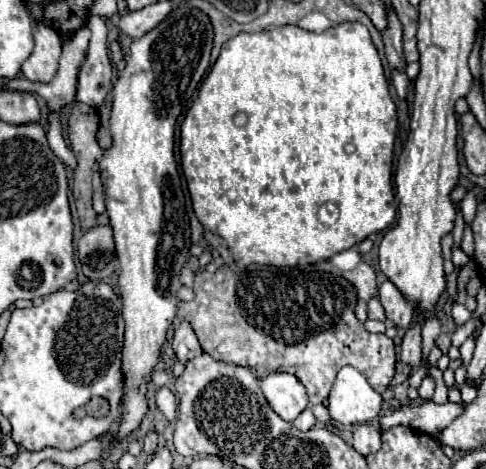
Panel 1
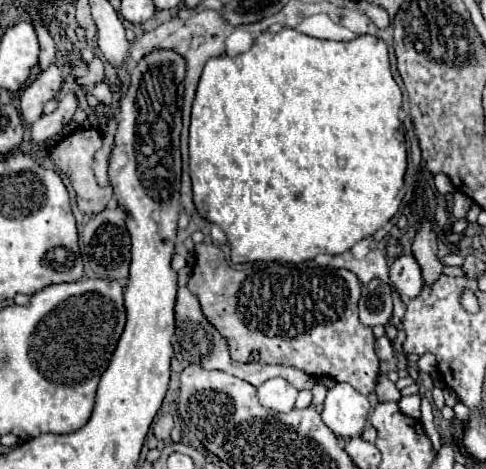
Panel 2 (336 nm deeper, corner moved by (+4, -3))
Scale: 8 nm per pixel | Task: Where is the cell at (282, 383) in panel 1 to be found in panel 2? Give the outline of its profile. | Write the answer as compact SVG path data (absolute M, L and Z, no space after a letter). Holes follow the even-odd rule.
M277 377L277 379L269 379L265 381L259 389L257 389L257 397L259 397L259 403L275 413L287 413L295 407L295 399L297 399L297 389Z

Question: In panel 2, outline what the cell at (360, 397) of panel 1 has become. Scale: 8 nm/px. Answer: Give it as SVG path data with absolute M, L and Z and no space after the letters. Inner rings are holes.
M337 383L327 391L325 409L321 413L323 423L343 439L359 437L367 423L369 401L365 395L355 391L349 383Z

